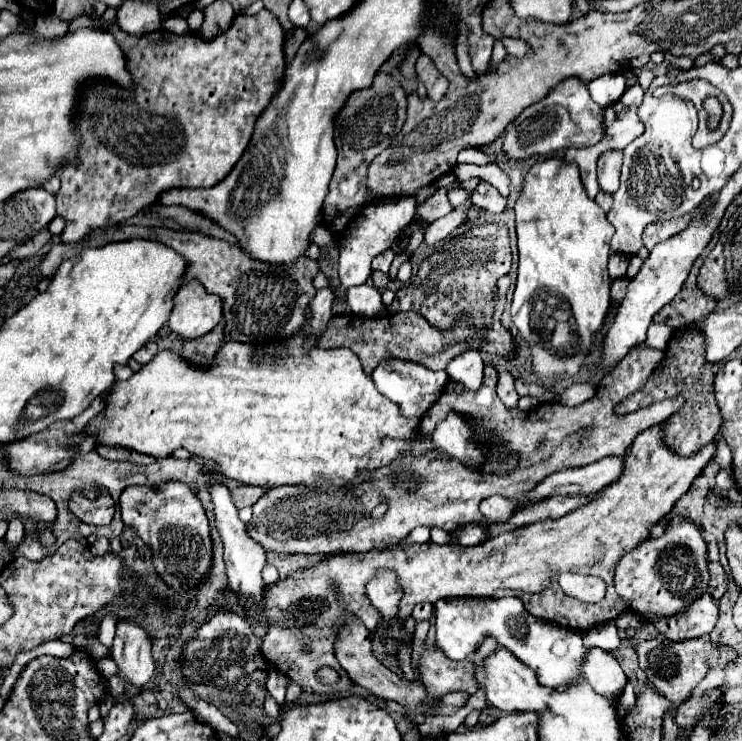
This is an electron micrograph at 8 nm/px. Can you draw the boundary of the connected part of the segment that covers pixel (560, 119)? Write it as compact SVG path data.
M565 79L559 85L555 85L545 99L539 103L527 107L511 125L505 129L503 135L503 153L511 161L525 161L535 155L547 155L551 151L567 149L567 147L587 147L597 143L605 129L601 121L603 107L597 105L587 91L587 85L583 81Z

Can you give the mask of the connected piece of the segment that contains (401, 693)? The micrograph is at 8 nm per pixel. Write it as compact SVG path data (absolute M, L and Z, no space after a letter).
M349 615L345 619L345 623L341 625L341 633L337 635L337 641L335 641L335 657L355 685L369 689L373 695L377 695L381 699L395 699L395 701L411 707L417 713L429 713L429 707L423 709L423 705L421 705L423 699L425 699L425 689L419 683L419 679L413 681L413 683L405 681L403 677L389 671L385 665L381 665L375 659L375 655L371 653L371 633L369 633L369 629L353 615Z

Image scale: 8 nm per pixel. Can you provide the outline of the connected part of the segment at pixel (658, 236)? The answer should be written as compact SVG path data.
M685 215L685 217L677 217L673 221L657 221L657 223L651 223L645 227L645 233L643 233L643 245L647 249L653 249L657 243L681 233L691 221L691 215Z

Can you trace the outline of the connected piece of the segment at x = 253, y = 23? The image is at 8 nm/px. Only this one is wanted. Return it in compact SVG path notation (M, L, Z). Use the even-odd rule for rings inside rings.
M261 9L257 15L237 15L233 25L225 33L217 35L217 39L213 39L213 41L203 41L195 33L175 35L175 33L165 31L165 29L153 31L151 35L143 35L143 37L129 35L123 29L119 29L119 25L111 25L111 27L107 25L107 31L111 31L115 35L115 41L121 45L121 49L127 57L127 71L133 77L133 89L125 89L125 87L121 87L113 81L107 81L107 79L85 81L85 85L81 89L81 101L77 103L77 107L73 111L73 131L79 133L81 145L77 149L75 161L65 161L63 167L59 169L61 189L57 193L57 215L65 219L65 231L61 233L65 243L75 243L97 227L119 225L119 223L131 219L139 211L153 205L157 201L159 193L163 193L165 189L171 189L171 187L213 187L215 183L219 183L221 177L225 177L233 169L233 165L239 161L241 153L249 145L253 125L255 125L257 117L261 115L261 111L269 105L275 91L279 89L279 83L283 81L283 71L285 71L285 53L283 53L285 31L283 31L279 19L269 9Z

